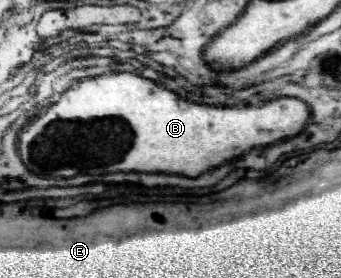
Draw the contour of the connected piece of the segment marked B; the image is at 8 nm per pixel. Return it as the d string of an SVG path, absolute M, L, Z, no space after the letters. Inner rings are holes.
M106 72L102 76L86 78L86 80L76 82L72 88L68 88L62 94L62 98L56 104L48 106L46 112L32 118L32 122L28 122L22 130L22 134L20 134L20 146L18 148L20 148L20 156L22 156L22 162L26 164L26 168L32 170L34 174L46 176L46 178L72 178L76 174L110 174L110 172L130 172L130 170L134 170L134 172L182 174L182 176L196 178L196 176L204 174L210 168L216 168L216 166L220 166L228 160L234 160L234 158L242 156L248 150L264 148L264 146L276 144L280 140L286 140L286 138L292 138L292 136L300 134L306 128L308 118L310 118L310 108L308 108L306 102L302 102L298 98L276 98L276 100L264 102L262 106L206 106L206 104L196 104L196 102L190 102L186 98L180 98L176 92L172 92L166 86L156 84L156 82L152 82L144 76L138 76L138 74L132 74L132 72Z

